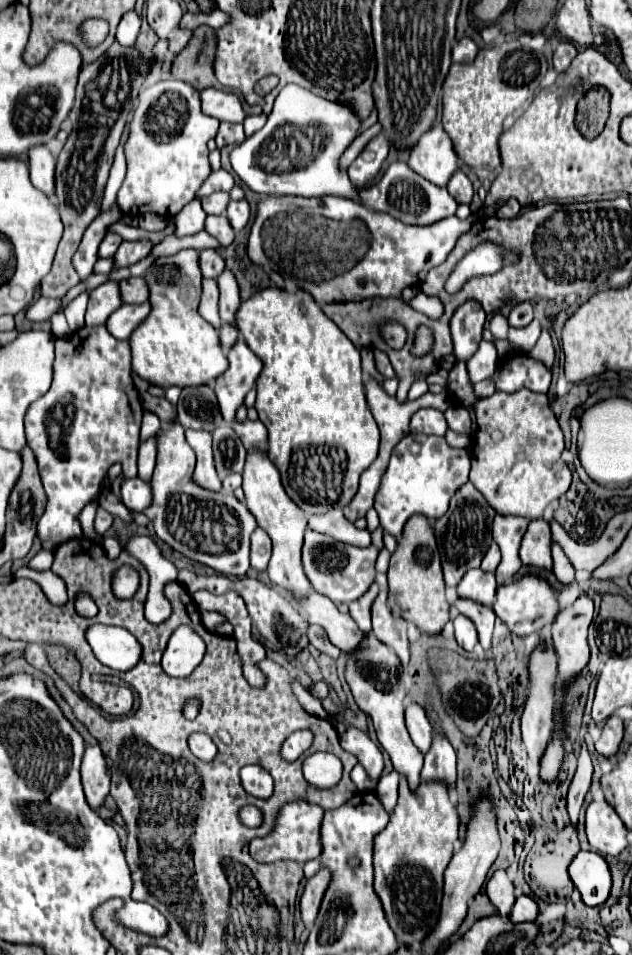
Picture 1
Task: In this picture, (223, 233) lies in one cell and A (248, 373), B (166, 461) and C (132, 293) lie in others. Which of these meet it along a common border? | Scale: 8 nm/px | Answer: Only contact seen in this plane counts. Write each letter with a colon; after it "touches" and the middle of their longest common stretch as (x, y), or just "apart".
A: apart
B: apart
C: apart

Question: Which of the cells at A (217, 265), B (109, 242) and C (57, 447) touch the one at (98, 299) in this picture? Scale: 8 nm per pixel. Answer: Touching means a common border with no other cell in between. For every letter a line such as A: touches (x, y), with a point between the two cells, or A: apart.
A: apart
B: apart
C: touches (95, 326)

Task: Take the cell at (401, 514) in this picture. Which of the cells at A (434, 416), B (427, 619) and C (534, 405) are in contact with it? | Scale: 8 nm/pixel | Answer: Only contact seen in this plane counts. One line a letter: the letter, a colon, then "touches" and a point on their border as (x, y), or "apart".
A: touches (427, 434)
B: touches (412, 517)
C: touches (470, 466)

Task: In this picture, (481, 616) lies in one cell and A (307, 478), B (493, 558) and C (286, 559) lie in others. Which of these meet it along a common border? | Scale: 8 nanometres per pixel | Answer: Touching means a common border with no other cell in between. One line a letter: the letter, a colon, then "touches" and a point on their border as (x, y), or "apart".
A: apart
B: apart
C: apart

